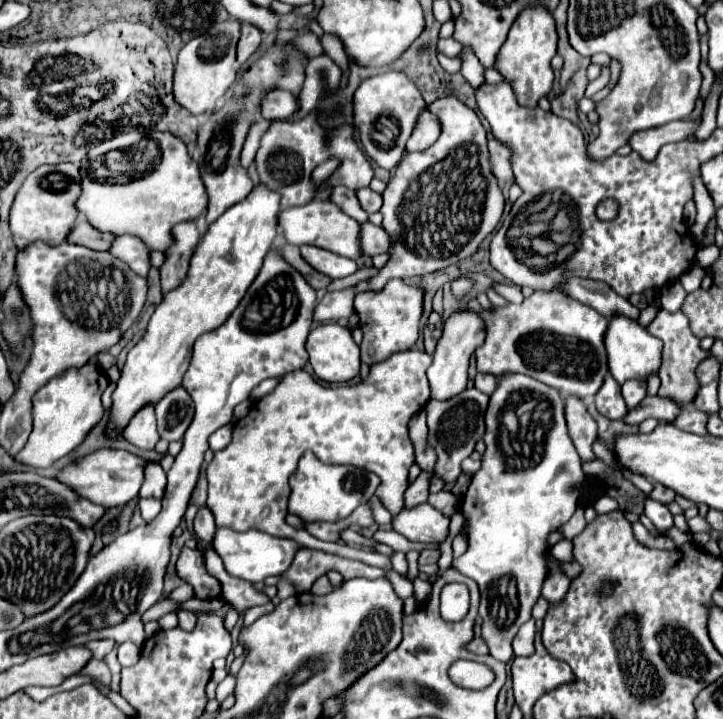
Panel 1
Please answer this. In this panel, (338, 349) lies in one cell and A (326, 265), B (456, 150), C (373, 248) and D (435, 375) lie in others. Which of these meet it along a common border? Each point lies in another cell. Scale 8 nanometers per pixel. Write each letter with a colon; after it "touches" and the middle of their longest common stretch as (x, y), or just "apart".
A: apart
B: touches (327, 321)
C: apart
D: apart

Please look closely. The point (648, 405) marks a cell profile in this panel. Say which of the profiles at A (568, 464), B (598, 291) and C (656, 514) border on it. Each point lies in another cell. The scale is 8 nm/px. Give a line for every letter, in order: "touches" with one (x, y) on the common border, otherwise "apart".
A: apart
B: apart
C: apart

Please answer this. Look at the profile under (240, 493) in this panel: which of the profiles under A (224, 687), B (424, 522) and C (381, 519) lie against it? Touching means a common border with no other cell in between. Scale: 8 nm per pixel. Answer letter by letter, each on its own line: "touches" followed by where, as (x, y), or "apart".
A: apart
B: touches (398, 512)
C: touches (383, 505)

